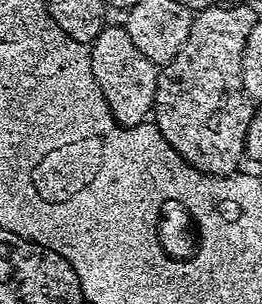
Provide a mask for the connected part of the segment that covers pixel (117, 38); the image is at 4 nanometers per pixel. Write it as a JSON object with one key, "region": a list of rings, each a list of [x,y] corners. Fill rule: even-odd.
{"region":[[[105,25],[90,47],[97,88],[101,88],[101,96],[105,96],[109,112],[119,125],[139,126],[142,122],[148,121],[155,109],[159,70],[148,58],[141,56],[137,44],[129,40],[129,32],[122,25]]]}

